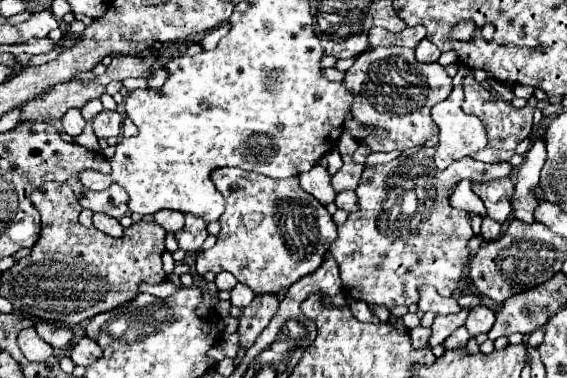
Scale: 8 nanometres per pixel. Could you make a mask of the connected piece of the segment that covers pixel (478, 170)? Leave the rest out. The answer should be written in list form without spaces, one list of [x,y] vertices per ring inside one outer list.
[[[422,147],[414,155],[400,155],[398,159],[364,167],[360,187],[356,189],[360,211],[348,215],[346,223],[338,227],[338,239],[330,245],[330,255],[340,265],[340,277],[344,281],[344,289],[354,289],[354,299],[366,301],[370,305],[384,305],[384,307],[396,307],[396,305],[412,305],[418,301],[418,287],[420,285],[432,285],[442,297],[450,297],[456,289],[462,269],[466,267],[470,259],[468,239],[474,235],[470,227],[468,213],[452,209],[448,203],[448,191],[452,185],[456,185],[460,179],[472,179],[472,181],[492,181],[500,177],[508,177],[512,167],[510,163],[494,163],[486,165],[476,159],[460,159],[454,161],[448,169],[438,171],[434,161],[434,149]]]

